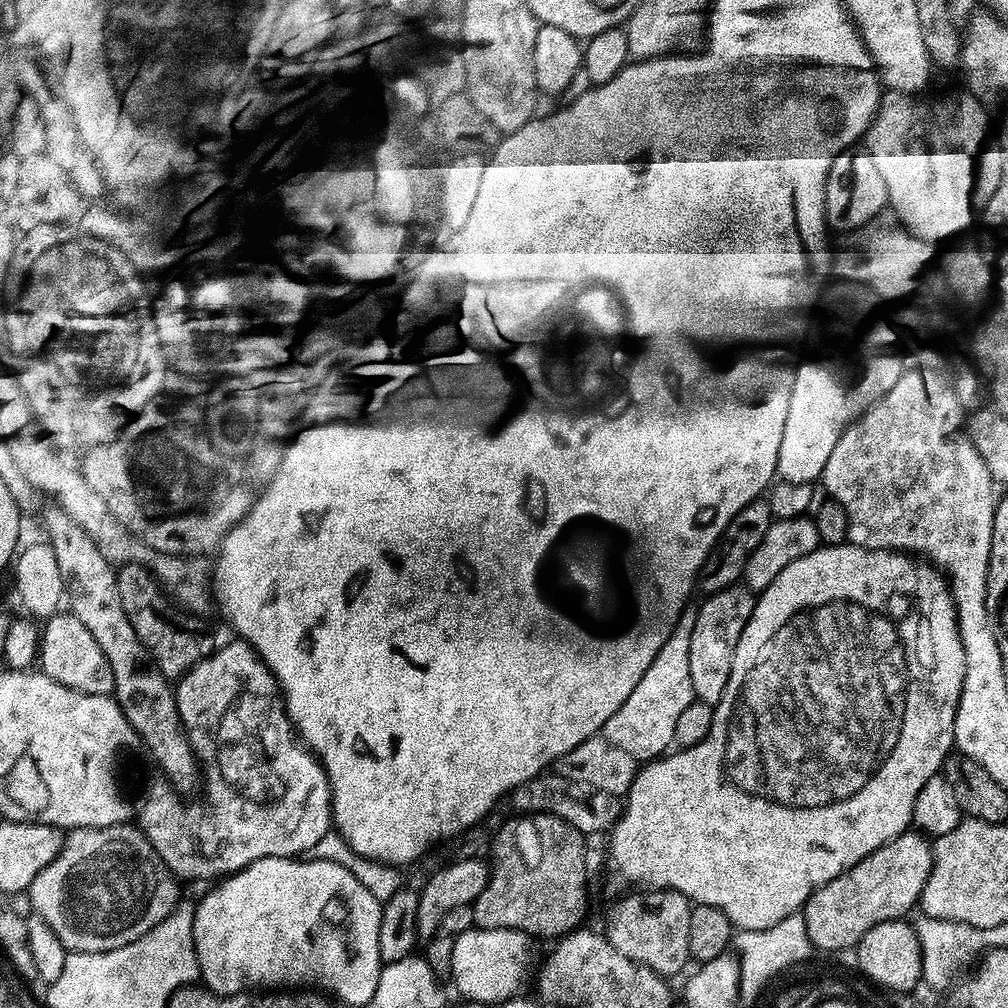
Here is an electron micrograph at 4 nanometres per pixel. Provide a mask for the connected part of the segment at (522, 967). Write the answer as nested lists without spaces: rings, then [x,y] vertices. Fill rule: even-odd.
[[[473,926],[453,939],[450,980],[466,999],[480,1004],[498,1006],[503,1001],[519,997],[530,980],[535,979],[542,962],[542,951],[540,952],[538,944],[539,941],[534,936],[526,934],[525,931]]]

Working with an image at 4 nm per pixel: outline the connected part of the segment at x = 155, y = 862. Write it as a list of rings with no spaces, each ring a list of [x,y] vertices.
[[[125,822],[114,826],[102,826],[101,828],[71,829],[65,835],[64,845],[58,854],[58,858],[54,858],[54,862],[50,862],[50,866],[46,866],[46,870],[42,870],[42,874],[38,874],[38,878],[34,878],[34,882],[30,882],[26,899],[32,903],[32,908],[36,911],[33,913],[39,920],[46,922],[46,926],[50,926],[50,930],[56,935],[58,942],[62,942],[62,946],[67,948],[69,952],[105,952],[106,950],[118,950],[122,946],[142,938],[142,934],[154,930],[154,926],[158,926],[158,922],[166,919],[175,910],[178,901],[181,899],[176,884],[178,885],[177,877],[173,876],[172,871],[165,866],[162,858],[158,858],[154,846],[144,837],[144,833],[135,823]]]

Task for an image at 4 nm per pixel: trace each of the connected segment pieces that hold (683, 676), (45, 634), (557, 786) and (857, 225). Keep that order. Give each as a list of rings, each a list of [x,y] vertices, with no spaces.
[[[685,605],[674,631],[658,652],[650,668],[626,702],[606,720],[600,734],[612,746],[621,747],[626,754],[645,764],[659,759],[673,745],[676,723],[679,715],[696,699],[693,694],[690,673],[690,643],[694,634],[697,607]]]
[[[68,610],[47,617],[45,624],[48,625],[43,625],[38,653],[39,671],[70,690],[78,690],[82,694],[112,696],[114,674],[102,650],[98,650],[98,642],[94,642],[94,634],[90,634],[90,630],[86,630],[86,626],[82,626],[82,622],[78,622],[78,618]]]
[[[541,774],[522,782],[522,786],[510,793],[512,800],[512,812],[516,814],[527,814],[529,812],[541,812],[542,814],[554,814],[554,818],[562,818],[562,822],[570,822],[574,830],[585,834],[591,832],[611,833],[612,828],[620,820],[622,811],[621,797],[605,792],[585,791],[573,780],[567,780],[559,774]]]
[[[849,150],[834,158],[834,166],[828,171],[826,182],[826,206],[824,212],[828,216],[829,229],[851,234],[859,229],[869,227],[877,219],[883,208],[889,207],[886,194],[886,182],[874,158],[870,158],[867,150]]]

